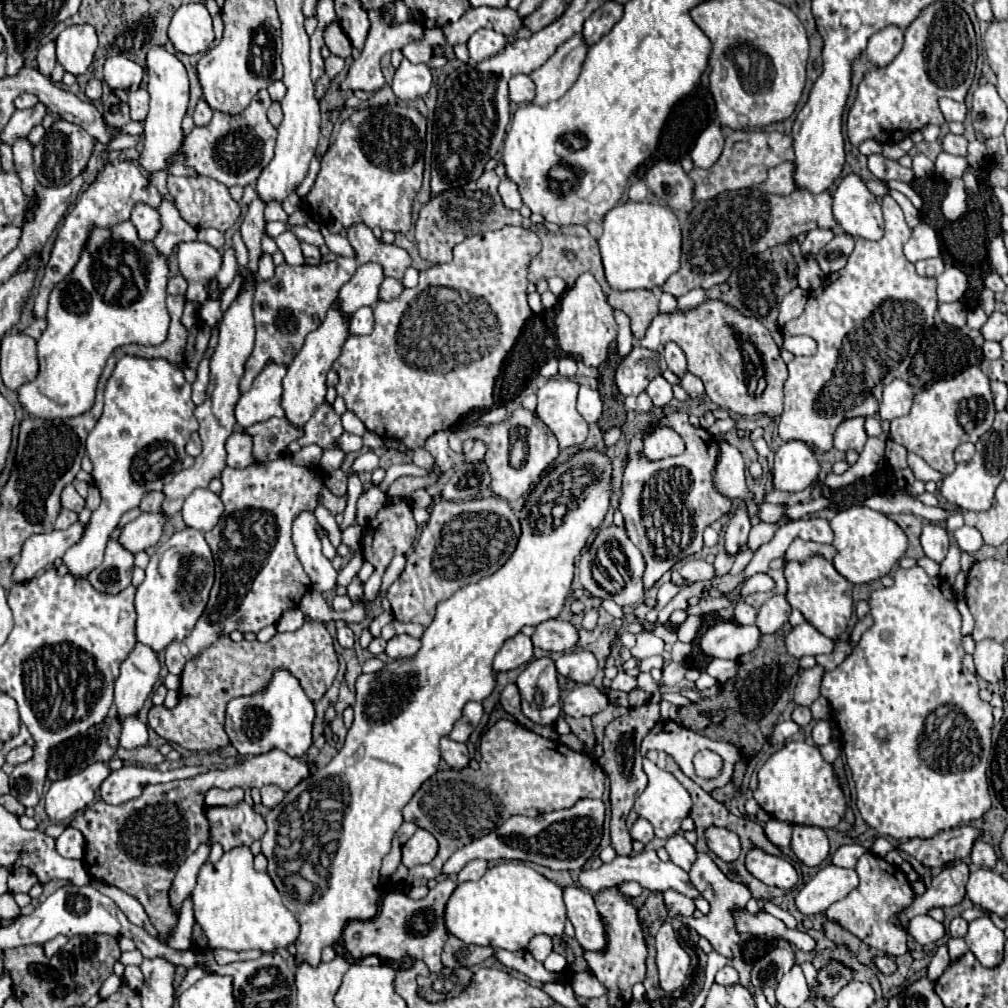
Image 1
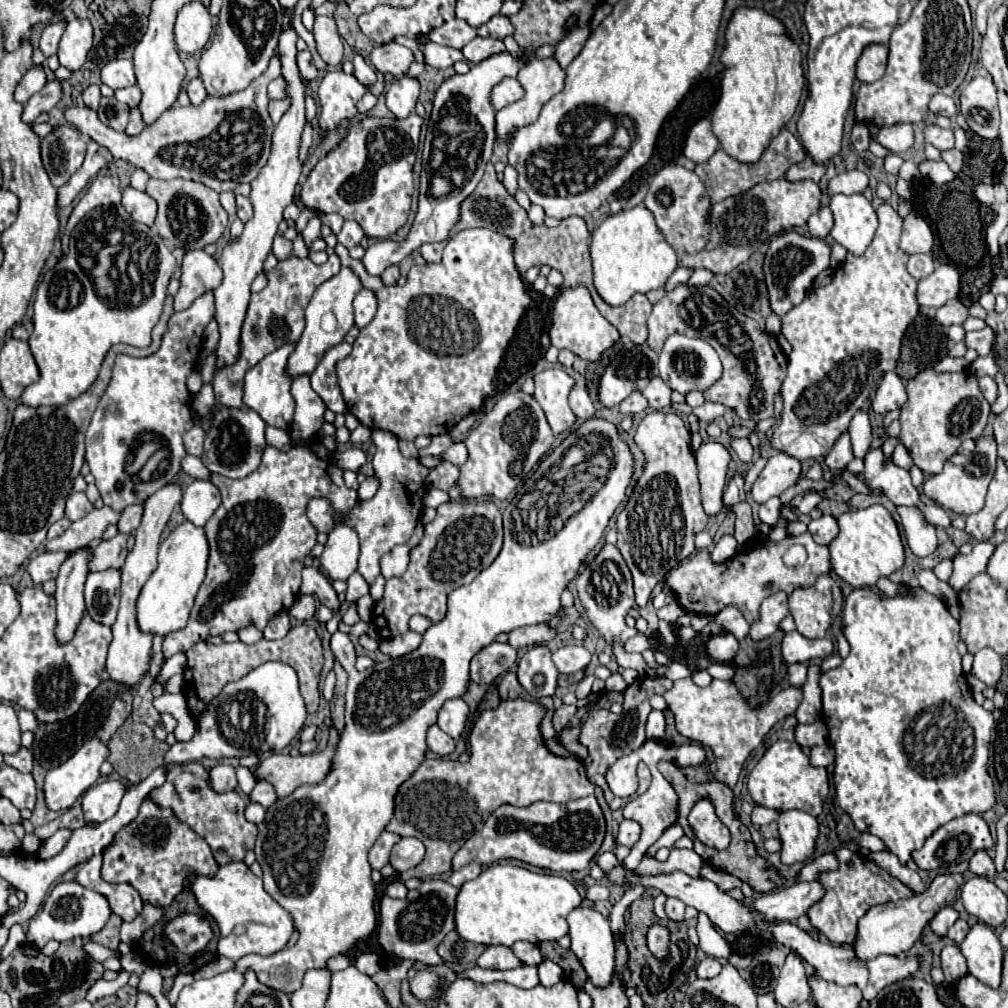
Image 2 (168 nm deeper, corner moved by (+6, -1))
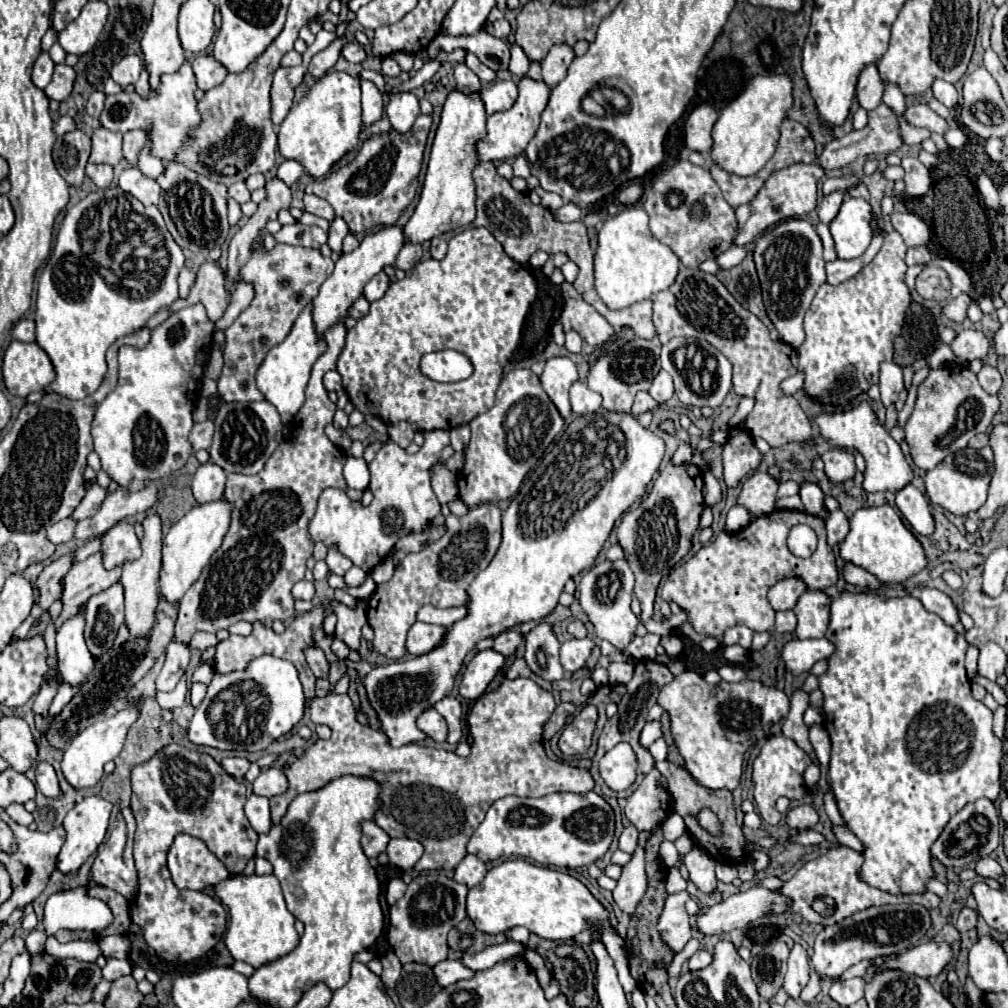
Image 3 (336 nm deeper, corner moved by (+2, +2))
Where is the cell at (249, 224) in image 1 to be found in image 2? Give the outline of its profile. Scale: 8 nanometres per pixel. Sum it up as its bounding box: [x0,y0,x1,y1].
[236,195,252,223]

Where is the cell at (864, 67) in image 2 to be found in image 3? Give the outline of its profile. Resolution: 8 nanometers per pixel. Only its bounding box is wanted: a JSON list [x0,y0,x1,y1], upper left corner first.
[856,66,882,110]

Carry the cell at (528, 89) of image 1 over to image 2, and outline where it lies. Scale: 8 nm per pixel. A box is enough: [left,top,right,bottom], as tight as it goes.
[492,79,524,111]

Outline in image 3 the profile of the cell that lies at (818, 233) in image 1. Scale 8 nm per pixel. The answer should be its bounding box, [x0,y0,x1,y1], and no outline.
[818,190,844,224]

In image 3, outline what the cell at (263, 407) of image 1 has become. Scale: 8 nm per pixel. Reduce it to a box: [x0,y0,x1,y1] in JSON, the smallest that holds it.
[256,304,326,424]

